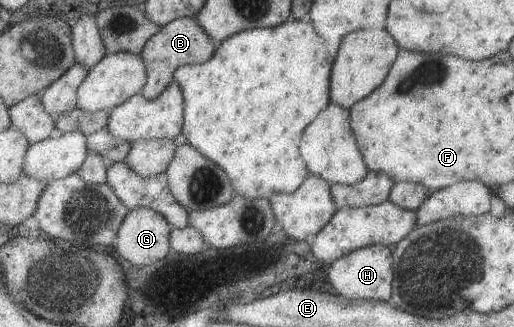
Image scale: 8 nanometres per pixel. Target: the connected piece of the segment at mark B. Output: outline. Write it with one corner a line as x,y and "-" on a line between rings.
182,17
174,20
168,26
162,27
156,36
146,43
142,52
142,58
146,61
148,82
142,88
142,94
148,100
158,100
162,93
175,80
175,72
184,65
195,65
208,62
216,54
218,42
210,38
209,33
198,19

